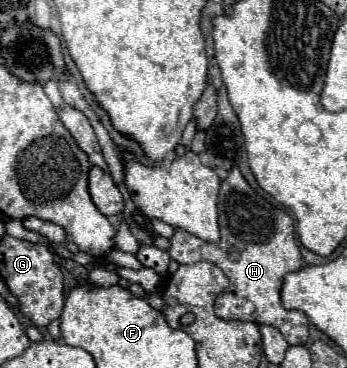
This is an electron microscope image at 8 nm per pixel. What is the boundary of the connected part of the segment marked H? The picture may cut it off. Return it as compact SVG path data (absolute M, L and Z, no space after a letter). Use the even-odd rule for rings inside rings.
M236 165L228 171L228 177L220 183L218 215L220 215L220 233L222 233L218 243L206 243L190 235L188 231L174 229L174 235L170 237L170 257L178 263L188 263L188 265L198 263L198 261L210 261L226 273L226 277L230 279L230 285L214 301L214 313L220 319L238 319L238 321L252 321L258 325L272 325L280 329L280 333L290 345L304 345L308 341L306 315L302 311L288 311L280 303L280 287L282 287L284 275L302 267L302 255L294 237L294 219L286 211L274 207L270 201L258 195L242 177Z

